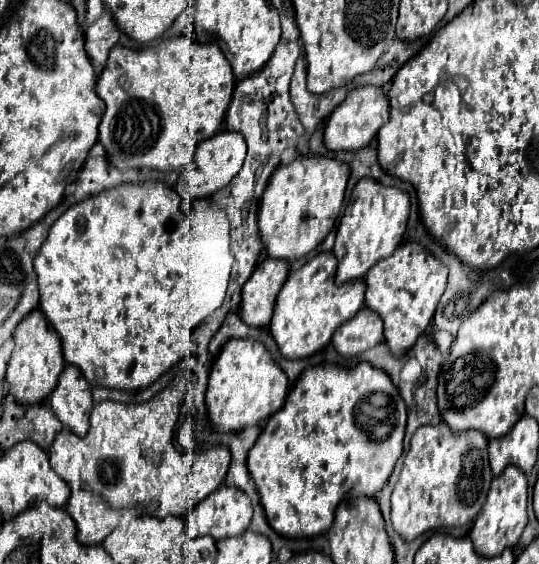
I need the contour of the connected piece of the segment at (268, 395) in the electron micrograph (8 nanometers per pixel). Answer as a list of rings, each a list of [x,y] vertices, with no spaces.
[[[250,338],[228,340],[214,360],[208,378],[206,410],[210,426],[216,432],[236,432],[246,426],[258,426],[282,408],[286,394],[288,378],[262,342]]]

